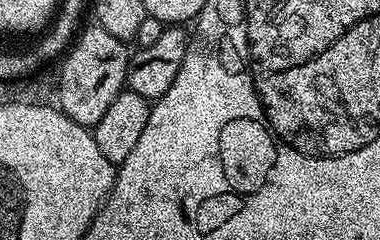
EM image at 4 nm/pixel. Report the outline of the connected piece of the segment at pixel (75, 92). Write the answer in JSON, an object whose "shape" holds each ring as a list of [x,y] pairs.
{"shape":[[[96,25],[87,27],[76,36],[75,42],[60,60],[61,84],[57,87],[56,102],[60,111],[71,117],[71,121],[92,129],[99,117],[107,113],[111,101],[115,101],[115,97],[119,97],[119,93],[126,90],[125,78],[131,51],[125,48],[128,47],[126,40],[111,37],[107,29]]]}

